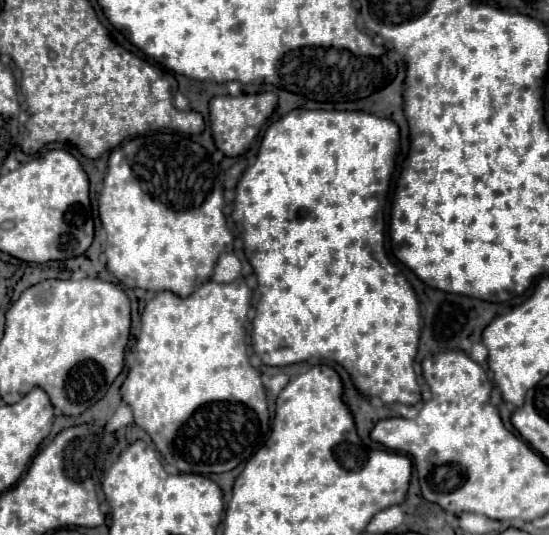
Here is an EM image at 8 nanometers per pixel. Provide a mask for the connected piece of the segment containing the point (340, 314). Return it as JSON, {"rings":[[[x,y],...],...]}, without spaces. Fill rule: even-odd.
{"rings":[[[294,109],[288,115],[274,121],[260,143],[260,151],[256,157],[256,163],[248,167],[238,185],[236,185],[236,199],[234,199],[234,211],[232,219],[236,227],[242,231],[244,239],[244,253],[250,261],[256,277],[258,277],[258,289],[260,299],[256,305],[256,317],[252,319],[252,349],[262,359],[264,365],[292,365],[309,360],[312,357],[318,359],[330,359],[340,363],[348,375],[354,381],[354,387],[368,399],[378,397],[382,403],[402,403],[402,405],[416,405],[422,399],[420,387],[416,383],[414,373],[414,357],[418,351],[418,339],[420,339],[420,309],[418,299],[404,279],[404,275],[398,271],[396,265],[390,263],[386,251],[384,251],[384,217],[382,217],[382,203],[384,195],[390,187],[390,177],[394,171],[394,157],[398,151],[398,125],[390,119],[382,119],[376,115],[368,115],[362,111],[310,111],[310,109]]]}

